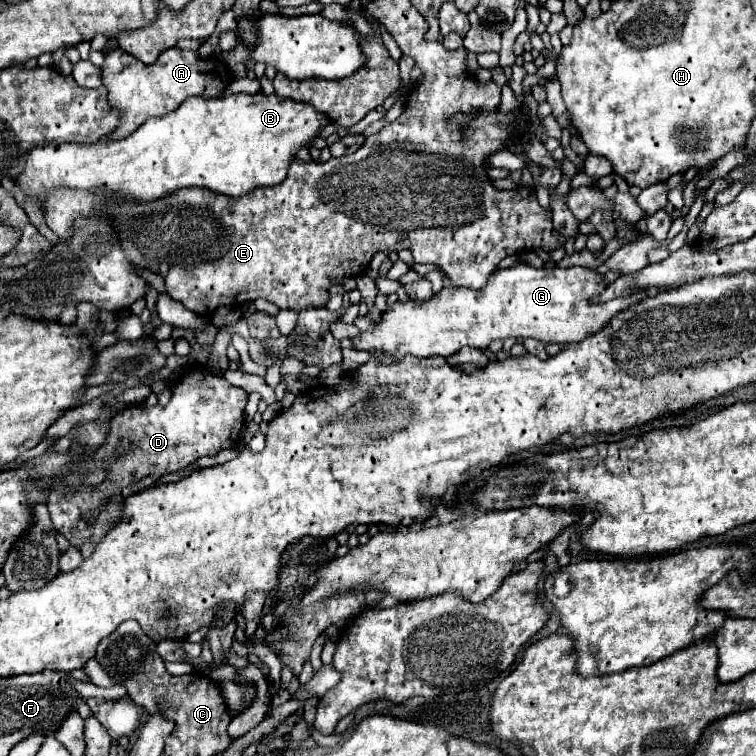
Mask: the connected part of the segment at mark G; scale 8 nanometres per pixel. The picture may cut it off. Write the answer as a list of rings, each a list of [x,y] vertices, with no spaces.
[[[517,263],[509,269],[497,269],[491,277],[485,289],[473,291],[473,289],[463,289],[463,287],[453,287],[453,289],[441,289],[439,295],[431,297],[429,301],[409,301],[401,303],[397,301],[393,307],[387,307],[383,313],[383,319],[377,321],[373,331],[359,333],[359,337],[353,339],[357,349],[377,349],[383,351],[383,355],[417,355],[417,357],[431,357],[431,355],[441,355],[449,357],[457,353],[461,347],[469,345],[475,349],[487,349],[491,341],[495,339],[525,339],[533,337],[541,343],[557,343],[557,345],[569,345],[569,343],[579,343],[581,339],[587,339],[589,335],[595,335],[609,323],[609,319],[629,307],[635,307],[641,299],[649,297],[649,291],[641,290],[632,293],[627,297],[627,301],[607,301],[607,303],[591,303],[591,297],[595,293],[605,291],[605,281],[603,275],[599,275],[595,269],[587,267],[569,267],[569,269],[535,269],[527,263]]]

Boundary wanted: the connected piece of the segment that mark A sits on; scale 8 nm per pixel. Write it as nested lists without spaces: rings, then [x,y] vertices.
[[[117,47],[105,55],[105,65],[101,71],[103,85],[109,91],[109,105],[123,111],[119,127],[107,139],[129,137],[149,117],[169,115],[191,95],[219,97],[231,81],[229,69],[219,59],[201,59],[195,51],[181,51],[177,47],[163,51],[153,65],[139,63],[135,57]]]

